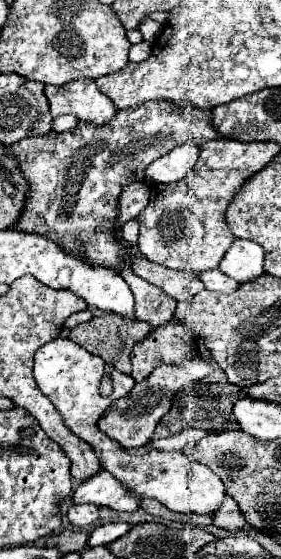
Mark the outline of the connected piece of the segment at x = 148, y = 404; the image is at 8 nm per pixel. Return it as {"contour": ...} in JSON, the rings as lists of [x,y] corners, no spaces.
{"contour":[[[194,359],[190,365],[174,365],[174,367],[172,365],[158,365],[150,373],[148,379],[134,385],[134,391],[130,391],[130,397],[126,395],[126,397],[112,403],[112,407],[98,421],[98,429],[102,429],[104,435],[112,437],[124,449],[142,447],[144,443],[150,441],[158,421],[168,413],[174,393],[178,389],[182,389],[184,385],[210,375],[212,371],[214,371],[214,367],[202,359]]]}

